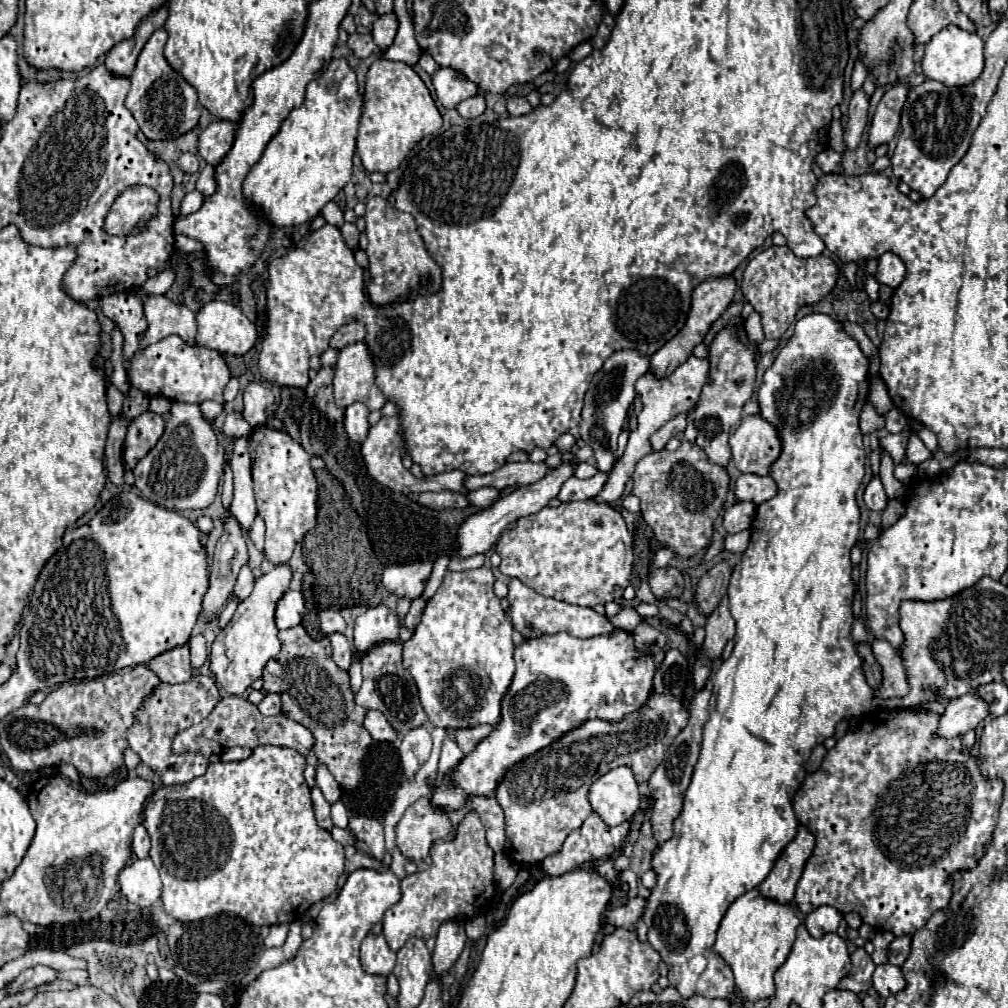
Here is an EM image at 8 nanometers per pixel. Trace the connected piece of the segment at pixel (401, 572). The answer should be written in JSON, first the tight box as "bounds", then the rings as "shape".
{"bounds":[383,562,433,598],"shape":[[[411,562],[401,566],[389,566],[383,572],[383,586],[399,598],[419,598],[425,590],[433,562]]]}

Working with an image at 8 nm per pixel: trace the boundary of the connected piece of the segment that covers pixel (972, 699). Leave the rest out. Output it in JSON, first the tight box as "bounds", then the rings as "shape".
{"bounds":[937,690,989,738],"shape":[[[973,690],[957,700],[951,700],[939,720],[937,734],[943,738],[963,736],[967,730],[977,728],[981,720],[989,716],[989,704]]]}

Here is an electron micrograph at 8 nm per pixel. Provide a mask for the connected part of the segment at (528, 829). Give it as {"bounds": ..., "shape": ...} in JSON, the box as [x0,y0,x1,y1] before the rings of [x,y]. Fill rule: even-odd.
{"bounds":[495,694,689,864],"shape":[[[651,694],[649,702],[639,712],[627,714],[621,722],[609,724],[605,720],[587,720],[573,732],[565,734],[561,740],[553,742],[551,746],[515,764],[507,772],[503,782],[497,786],[497,794],[495,794],[497,802],[505,810],[505,834],[507,834],[505,852],[509,852],[521,864],[539,864],[545,856],[559,852],[567,834],[579,828],[583,820],[593,812],[587,798],[591,784],[605,772],[619,766],[629,766],[635,774],[635,780],[639,784],[647,784],[655,768],[663,762],[663,756],[671,746],[671,742],[675,740],[675,736],[687,726],[687,720],[689,720],[687,708],[679,698]]]}

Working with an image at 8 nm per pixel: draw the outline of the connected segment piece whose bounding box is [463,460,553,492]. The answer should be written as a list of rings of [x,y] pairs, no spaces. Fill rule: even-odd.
[[[511,462],[501,466],[499,470],[491,472],[491,474],[483,474],[483,476],[467,476],[467,480],[463,482],[465,490],[479,490],[483,486],[493,486],[497,490],[503,490],[507,486],[527,486],[533,482],[539,482],[543,476],[547,476],[547,472],[553,472],[553,468],[549,468],[545,462]]]

